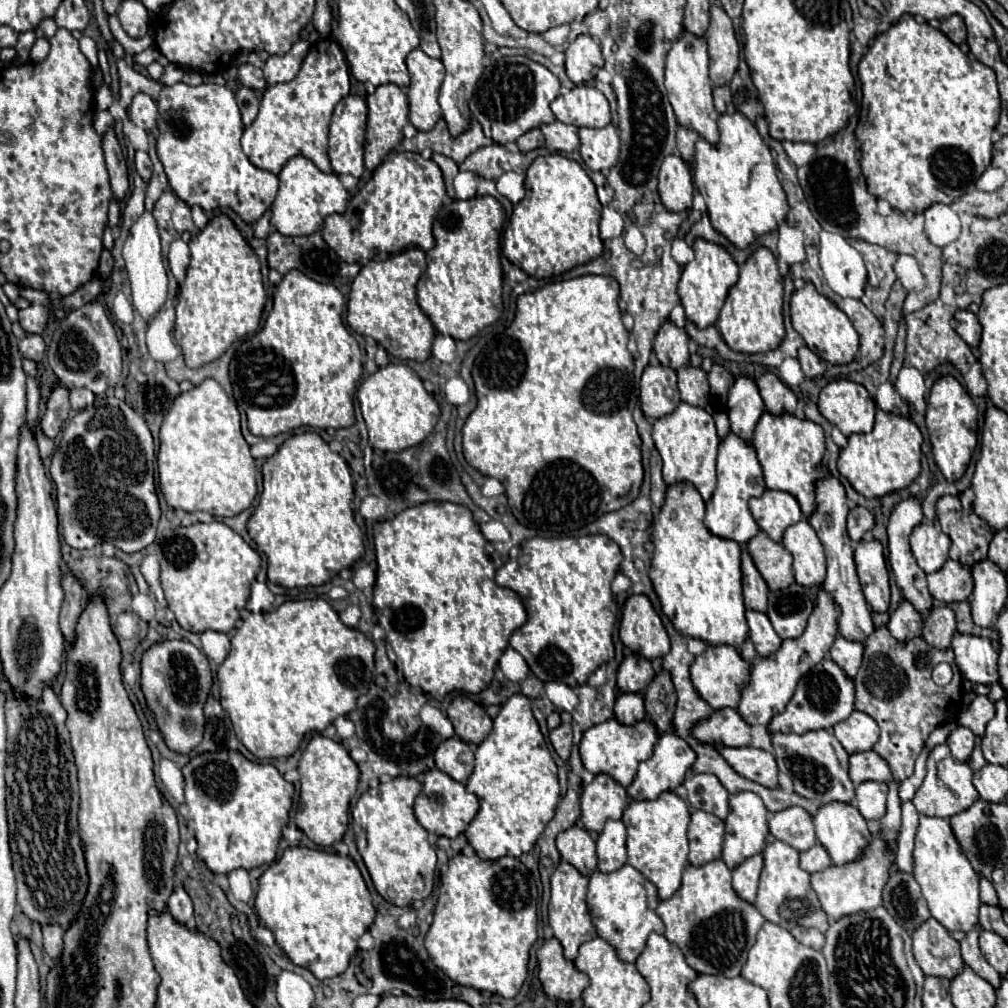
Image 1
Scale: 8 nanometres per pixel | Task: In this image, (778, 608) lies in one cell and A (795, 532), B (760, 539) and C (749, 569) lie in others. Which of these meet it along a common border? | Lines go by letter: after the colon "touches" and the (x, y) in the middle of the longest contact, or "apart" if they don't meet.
A: touches (801, 585)
B: touches (781, 589)
C: touches (768, 601)

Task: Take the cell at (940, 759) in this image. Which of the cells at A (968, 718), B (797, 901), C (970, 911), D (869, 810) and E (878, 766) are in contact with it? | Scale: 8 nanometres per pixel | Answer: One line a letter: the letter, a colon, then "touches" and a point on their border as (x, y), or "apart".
A: apart
B: apart
C: touches (933, 816)
D: apart
E: apart

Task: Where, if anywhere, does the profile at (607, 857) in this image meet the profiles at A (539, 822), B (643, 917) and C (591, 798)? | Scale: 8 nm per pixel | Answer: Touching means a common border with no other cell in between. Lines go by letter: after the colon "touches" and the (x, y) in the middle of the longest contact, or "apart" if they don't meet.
A: apart
B: touches (611, 871)
C: touches (604, 824)

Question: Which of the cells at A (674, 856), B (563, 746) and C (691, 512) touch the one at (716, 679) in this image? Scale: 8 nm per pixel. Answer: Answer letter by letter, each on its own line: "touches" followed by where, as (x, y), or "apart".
A: apart
B: apart
C: touches (724, 644)

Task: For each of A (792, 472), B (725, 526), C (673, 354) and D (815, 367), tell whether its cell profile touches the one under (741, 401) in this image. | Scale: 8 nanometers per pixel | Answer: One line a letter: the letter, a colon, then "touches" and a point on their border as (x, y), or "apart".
A: touches (755, 427)
B: touches (741, 438)
C: apart
D: apart

